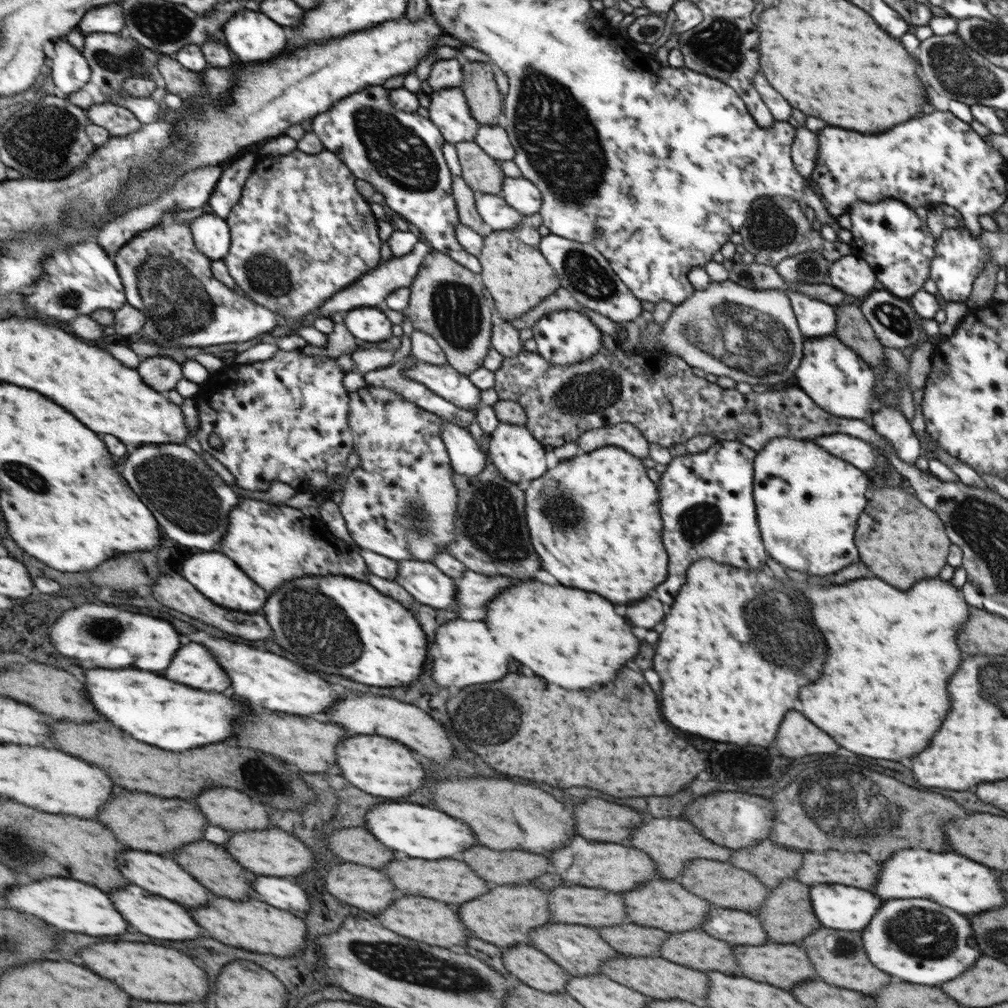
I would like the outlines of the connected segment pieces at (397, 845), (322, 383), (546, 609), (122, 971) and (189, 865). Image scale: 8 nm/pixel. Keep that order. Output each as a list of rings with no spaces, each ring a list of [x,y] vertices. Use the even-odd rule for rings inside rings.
[[[383,802],[383,804],[371,806],[363,818],[365,818],[367,832],[377,842],[387,846],[389,850],[399,850],[411,858],[423,858],[423,860],[453,858],[463,848],[473,844],[473,834],[465,824],[445,816],[443,812],[419,806],[419,804],[407,804],[407,802],[385,804]]]
[[[278,349],[277,353],[269,358],[269,360],[240,365],[233,364],[229,368],[224,367],[218,373],[219,376],[215,373],[213,378],[219,378],[219,382],[222,382],[220,387],[216,390],[210,390],[207,384],[203,382],[201,384],[201,390],[195,396],[196,408],[200,416],[200,429],[197,432],[197,437],[199,437],[199,442],[202,444],[204,450],[220,461],[229,472],[232,473],[237,486],[251,491],[258,490],[267,492],[269,487],[273,485],[273,482],[284,482],[285,484],[291,484],[299,494],[303,494],[303,492],[320,494],[323,491],[329,490],[331,490],[331,492],[337,492],[337,490],[343,492],[343,488],[345,484],[347,484],[349,476],[347,460],[349,460],[349,453],[352,451],[355,439],[349,428],[351,393],[345,388],[345,384],[343,384],[343,378],[345,378],[346,372],[337,364],[336,359],[327,355],[305,355],[305,353],[301,353],[301,350],[287,351]],[[213,434],[217,434],[217,436],[221,438],[222,447],[216,448],[215,446],[211,446],[209,438],[211,438]]]
[[[535,580],[517,582],[487,602],[485,610],[485,624],[497,632],[497,640],[503,640],[503,646],[509,648],[509,656],[521,666],[527,666],[535,676],[545,676],[551,684],[555,682],[561,688],[581,690],[589,688],[591,684],[605,684],[611,680],[625,660],[631,660],[637,652],[637,638],[631,634],[629,626],[621,616],[613,612],[613,606],[593,592],[583,592],[577,588],[565,586],[547,586]]]
[[[103,942],[83,948],[81,958],[87,968],[93,968],[93,972],[113,980],[115,984],[121,984],[121,988],[125,988],[133,998],[169,1004],[205,1000],[205,970],[199,968],[191,956],[179,950],[141,942]]]
[[[193,842],[185,848],[181,848],[181,852],[175,852],[173,860],[177,860],[177,864],[181,864],[187,872],[193,872],[193,876],[197,876],[197,880],[201,880],[201,884],[205,884],[209,890],[213,890],[219,896],[229,896],[233,900],[247,900],[249,894],[253,894],[251,882],[255,878],[255,874],[251,874],[249,870],[245,870],[239,862],[235,862],[231,858],[229,852],[225,852],[225,848],[211,844],[211,842]]]

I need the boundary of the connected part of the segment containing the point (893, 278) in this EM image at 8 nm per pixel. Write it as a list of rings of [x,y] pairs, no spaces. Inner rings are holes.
[[[885,198],[876,204],[853,202],[847,214],[851,221],[853,254],[870,267],[877,282],[893,296],[906,300],[920,291],[923,282],[931,275],[936,244],[925,222],[917,218],[911,207],[905,206],[901,200]]]

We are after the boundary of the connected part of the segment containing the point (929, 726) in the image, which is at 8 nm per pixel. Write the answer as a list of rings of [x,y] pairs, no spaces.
[[[934,577],[919,579],[913,588],[903,592],[879,578],[861,578],[833,586],[811,586],[805,582],[799,592],[809,602],[809,612],[813,612],[813,620],[817,620],[817,628],[825,632],[825,644],[829,644],[825,676],[801,688],[803,706],[799,712],[809,716],[817,728],[829,732],[841,748],[859,756],[899,760],[923,750],[925,738],[929,744],[939,720],[945,716],[949,706],[945,680],[961,660],[953,634],[959,634],[964,622],[968,622],[970,609],[960,590]]]

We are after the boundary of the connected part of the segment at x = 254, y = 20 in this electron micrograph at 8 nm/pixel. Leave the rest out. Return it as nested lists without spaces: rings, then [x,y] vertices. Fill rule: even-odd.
[[[246,8],[224,26],[222,38],[242,62],[263,62],[287,46],[285,28],[263,11]]]

